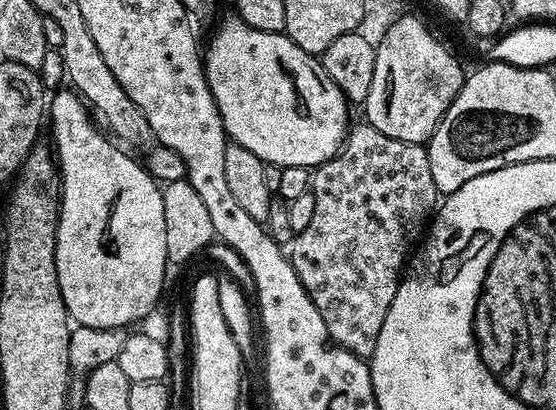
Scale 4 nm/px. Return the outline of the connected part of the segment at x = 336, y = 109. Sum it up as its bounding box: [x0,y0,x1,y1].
[204,16,352,168]

